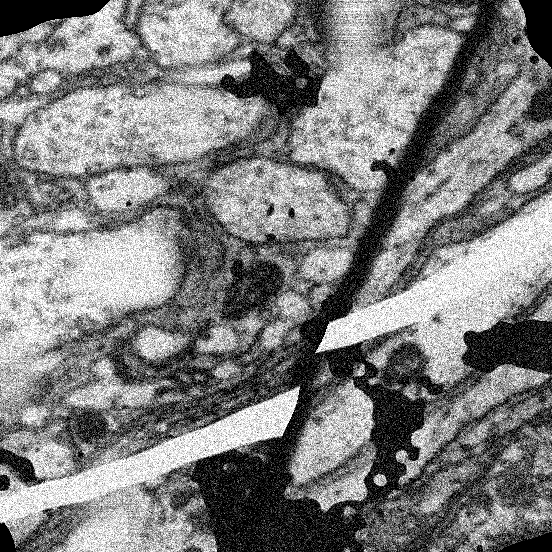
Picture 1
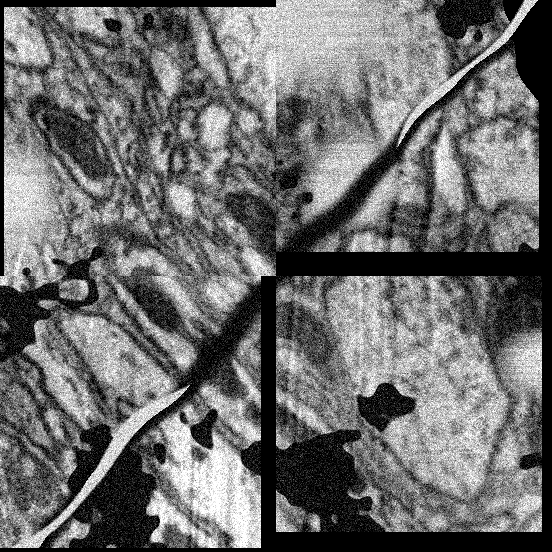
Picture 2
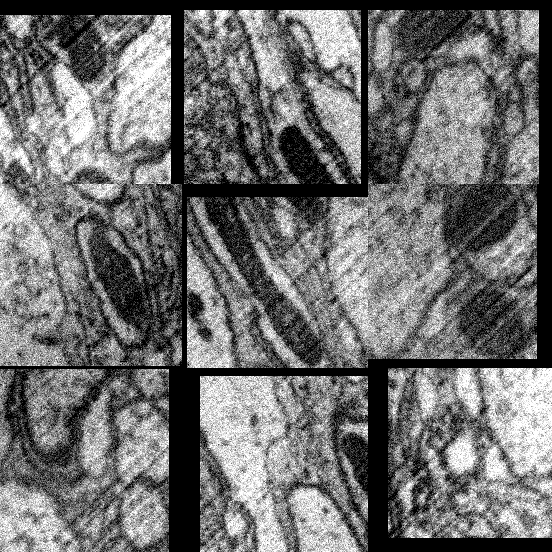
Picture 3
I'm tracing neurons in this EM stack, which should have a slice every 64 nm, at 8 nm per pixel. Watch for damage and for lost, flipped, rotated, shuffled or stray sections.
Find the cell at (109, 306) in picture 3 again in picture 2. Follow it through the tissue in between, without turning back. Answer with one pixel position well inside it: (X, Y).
(83, 154)

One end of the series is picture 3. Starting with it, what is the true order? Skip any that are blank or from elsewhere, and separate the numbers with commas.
3, 2, 1

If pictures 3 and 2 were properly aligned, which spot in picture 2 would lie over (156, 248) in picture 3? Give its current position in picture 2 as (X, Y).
(103, 103)

